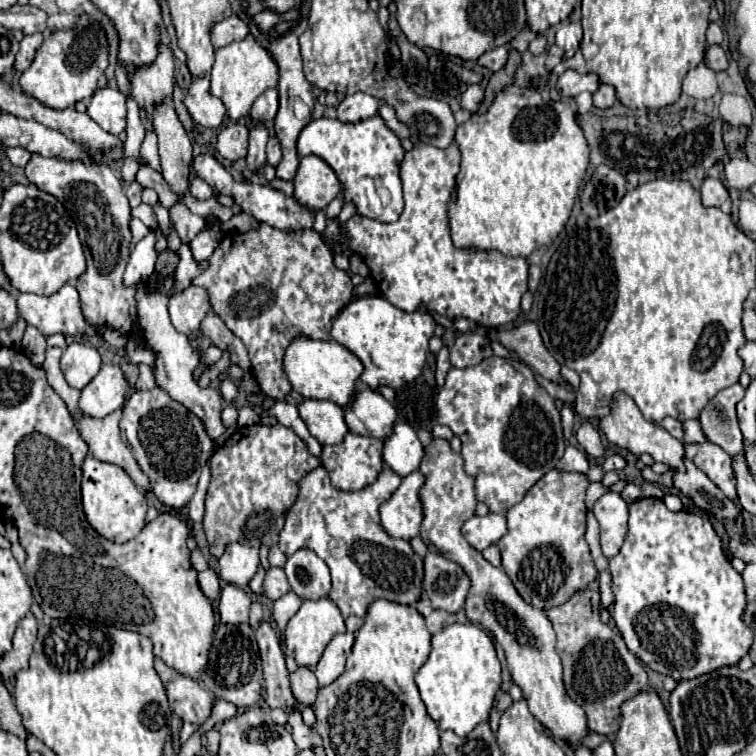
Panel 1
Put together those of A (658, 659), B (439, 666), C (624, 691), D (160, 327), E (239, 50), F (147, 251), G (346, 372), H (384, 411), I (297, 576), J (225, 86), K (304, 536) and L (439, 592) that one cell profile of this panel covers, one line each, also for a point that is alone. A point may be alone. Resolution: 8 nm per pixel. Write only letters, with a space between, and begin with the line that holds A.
A
B
C
D
E J
F
G
H
I
K
L

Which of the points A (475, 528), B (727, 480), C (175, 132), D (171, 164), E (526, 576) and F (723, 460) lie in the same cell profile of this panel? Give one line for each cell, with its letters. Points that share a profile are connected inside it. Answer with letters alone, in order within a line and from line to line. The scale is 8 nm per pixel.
A
B F
C D
E

